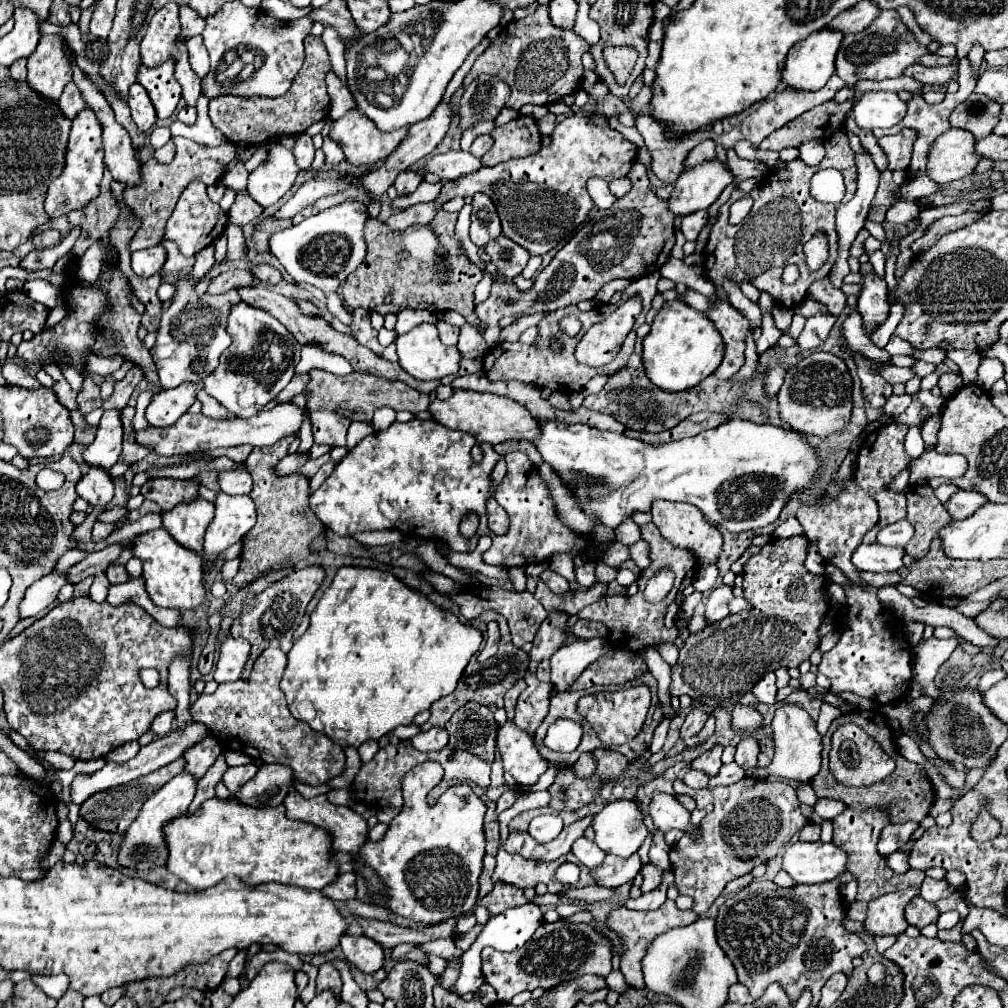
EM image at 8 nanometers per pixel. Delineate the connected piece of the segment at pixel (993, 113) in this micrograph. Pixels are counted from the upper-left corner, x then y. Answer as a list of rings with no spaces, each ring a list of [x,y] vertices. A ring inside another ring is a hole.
[[[971,93],[963,103],[959,103],[951,113],[951,127],[971,131],[975,139],[987,137],[1001,115],[1001,103],[993,103],[987,95]]]

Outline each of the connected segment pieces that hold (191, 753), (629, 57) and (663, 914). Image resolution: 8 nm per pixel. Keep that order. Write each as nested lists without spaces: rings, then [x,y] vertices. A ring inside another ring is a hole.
[[[207,737],[205,741],[197,743],[195,747],[187,749],[183,753],[187,765],[185,765],[185,771],[193,773],[197,779],[201,779],[205,775],[205,771],[213,765],[215,757],[221,753],[221,743],[215,739],[215,737]]]
[[[607,47],[605,49],[605,59],[609,59],[609,67],[615,73],[619,83],[625,83],[633,71],[637,53],[629,47]]]
[[[663,903],[659,909],[655,911],[631,911],[631,909],[615,909],[609,919],[607,925],[617,931],[623,937],[623,957],[621,957],[621,973],[625,977],[629,977],[629,983],[643,983],[643,971],[641,971],[641,959],[645,955],[645,951],[649,949],[649,945],[653,943],[653,939],[659,933],[665,933],[669,929],[675,927],[683,927],[689,925],[697,919],[695,913],[691,911],[681,911],[677,909],[675,903]]]

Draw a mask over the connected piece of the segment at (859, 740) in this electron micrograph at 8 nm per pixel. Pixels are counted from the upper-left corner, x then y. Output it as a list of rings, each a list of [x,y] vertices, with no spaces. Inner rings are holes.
[[[849,723],[839,727],[832,735],[831,746],[829,767],[833,777],[843,785],[853,785],[853,787],[873,785],[883,781],[895,771],[895,761],[881,749],[881,745],[875,745],[875,741],[856,724]],[[843,741],[851,741],[857,746],[860,763],[856,769],[855,766],[854,769],[849,769],[839,761],[839,749]]]

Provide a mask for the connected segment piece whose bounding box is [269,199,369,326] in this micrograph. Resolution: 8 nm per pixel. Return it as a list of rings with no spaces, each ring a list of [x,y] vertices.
[[[347,199],[345,203],[339,203],[331,209],[325,209],[313,217],[307,217],[299,225],[291,225],[279,233],[275,233],[269,239],[271,253],[281,261],[281,265],[287,269],[287,273],[297,283],[311,283],[325,291],[327,295],[327,309],[335,313],[335,317],[350,326],[351,313],[341,309],[341,297],[335,293],[339,283],[345,281],[345,277],[359,267],[359,263],[365,257],[365,241],[363,241],[363,223],[367,221],[367,207],[365,203],[357,203],[353,199]]]

